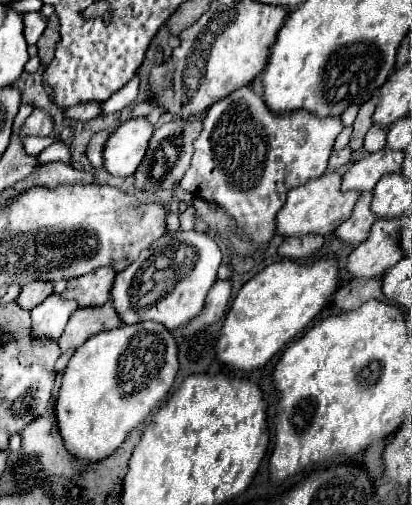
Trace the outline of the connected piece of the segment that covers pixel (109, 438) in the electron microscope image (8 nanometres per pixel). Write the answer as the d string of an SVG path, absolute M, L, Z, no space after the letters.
M146 321L140 325L122 325L118 329L110 329L98 333L96 337L90 337L80 349L74 351L64 371L56 399L58 429L70 455L90 463L110 457L122 445L128 433L138 425L142 425L146 417L152 413L152 409L156 409L160 401L166 399L168 391L174 385L176 373L178 373L178 347L172 333L164 329L164 325L160 323Z

